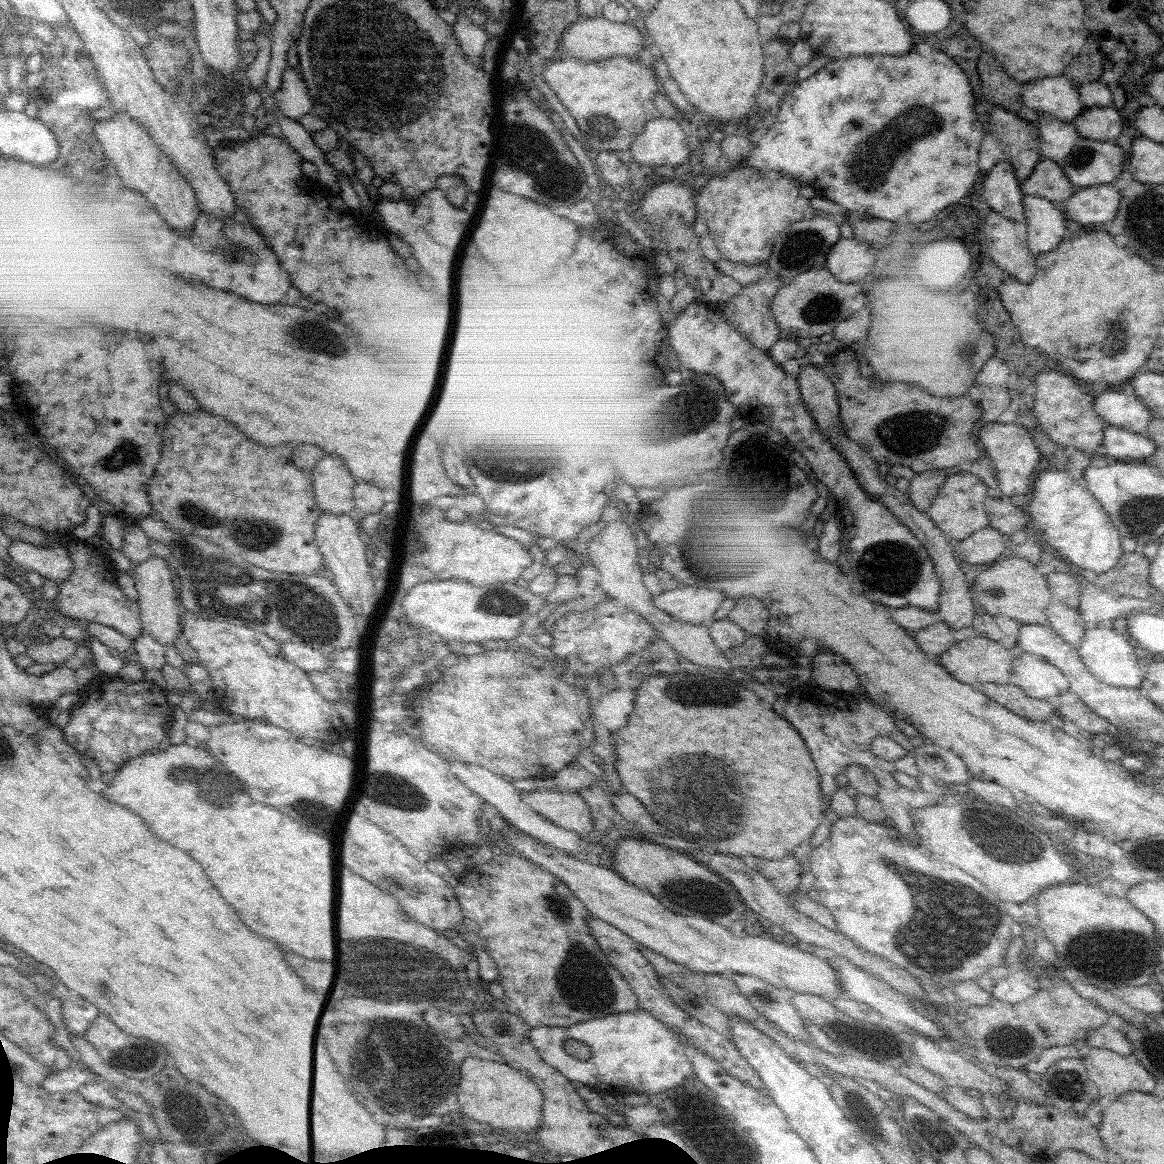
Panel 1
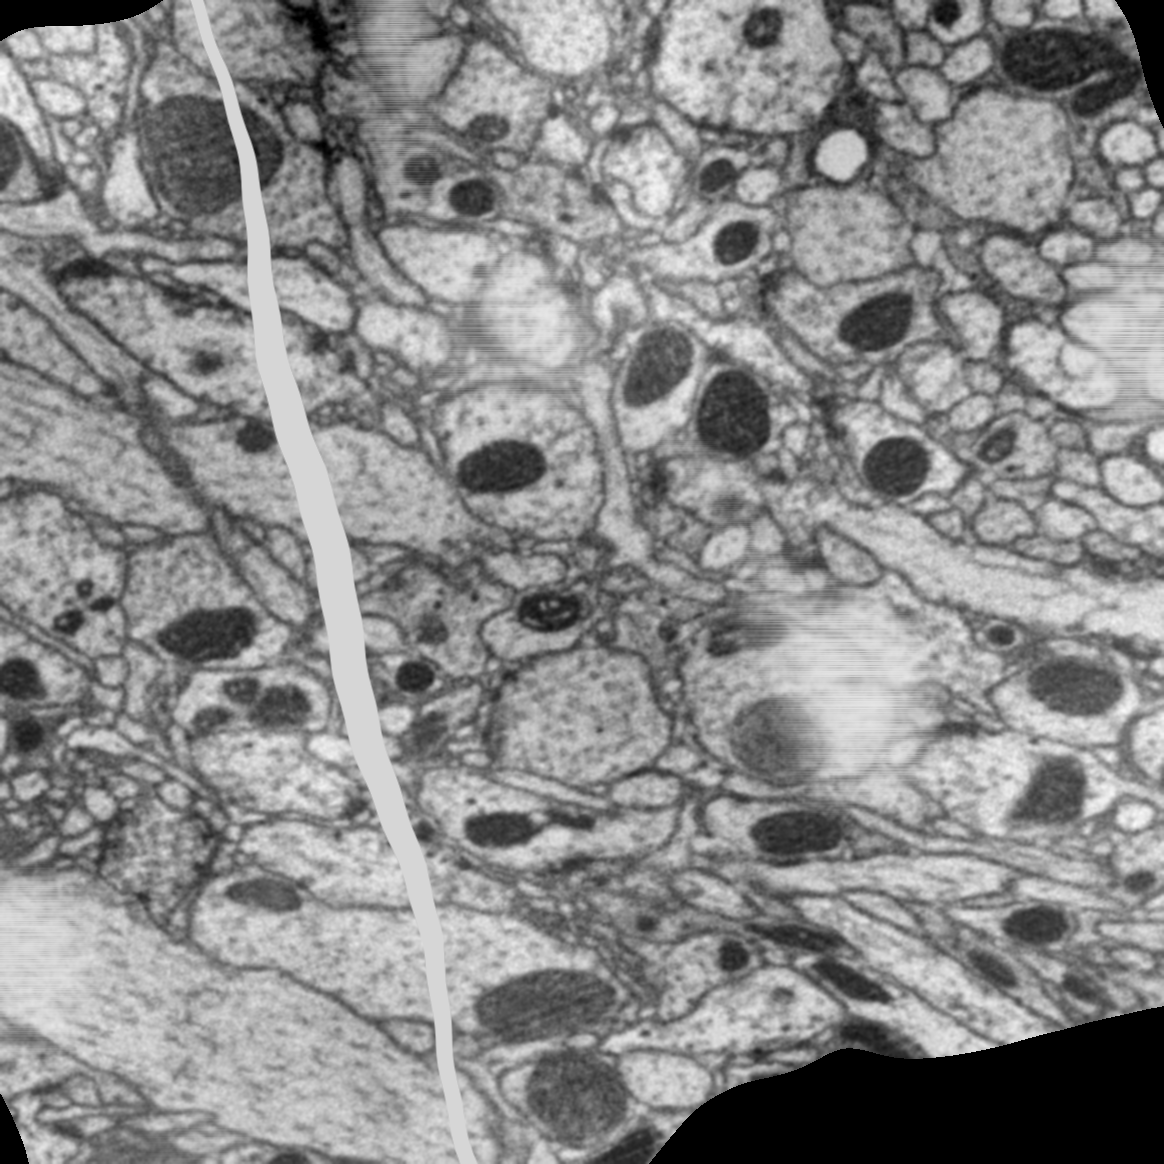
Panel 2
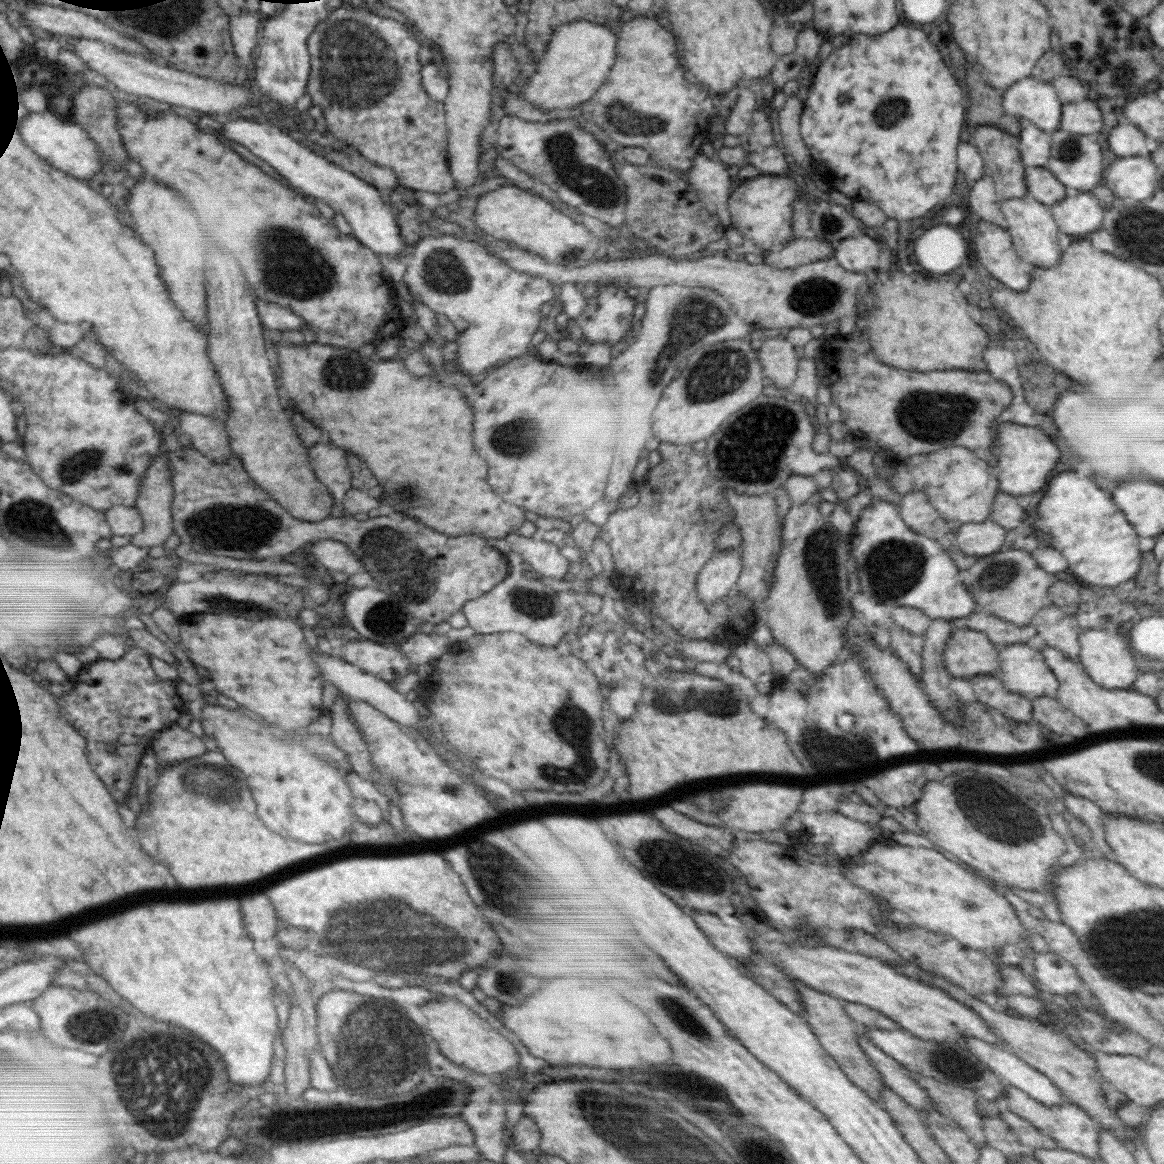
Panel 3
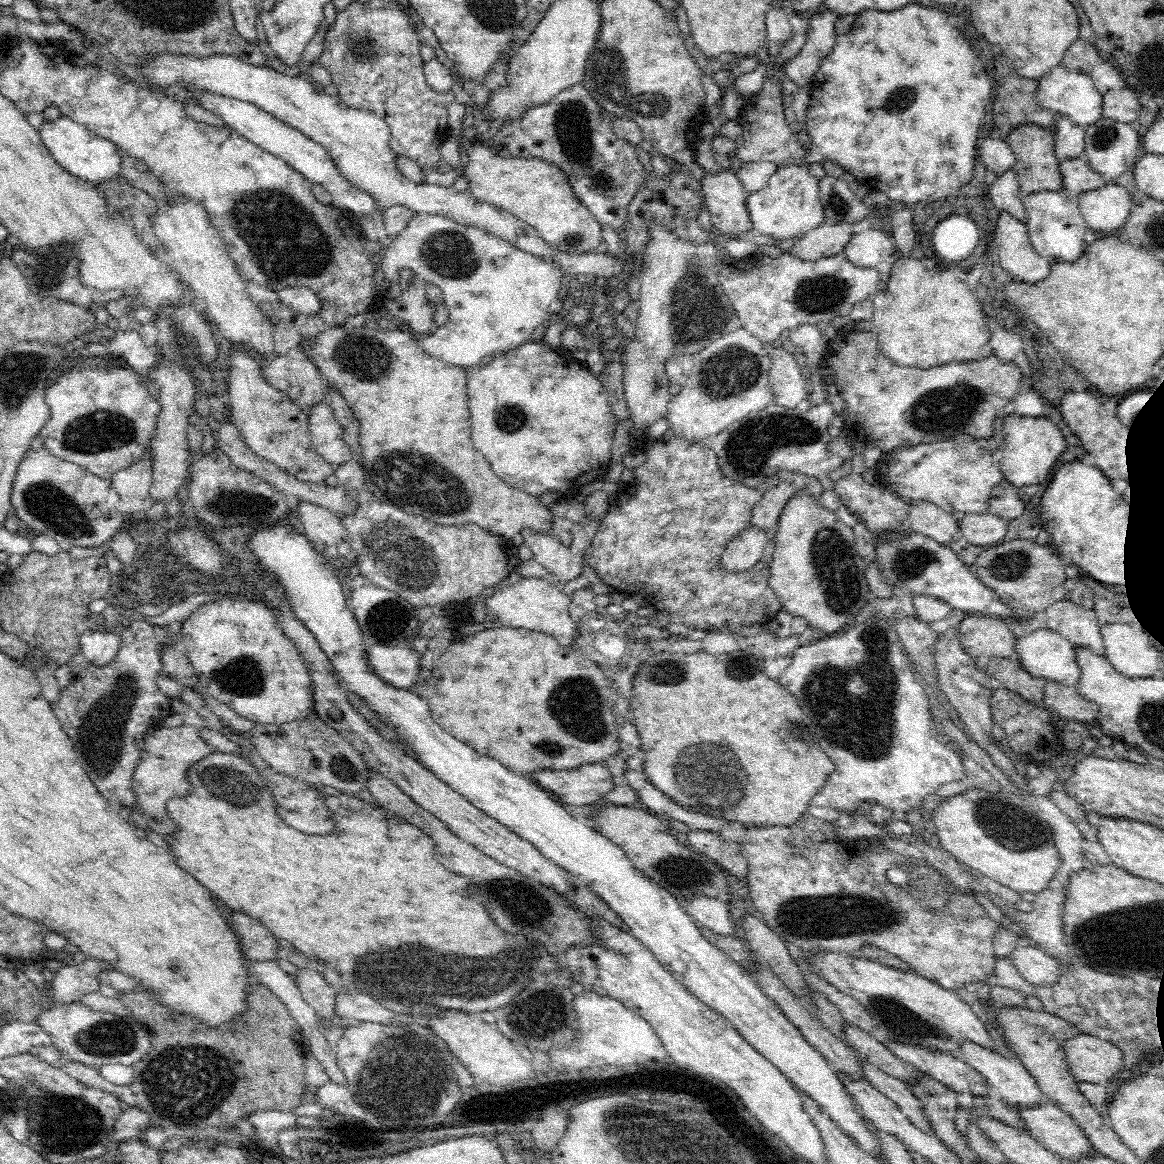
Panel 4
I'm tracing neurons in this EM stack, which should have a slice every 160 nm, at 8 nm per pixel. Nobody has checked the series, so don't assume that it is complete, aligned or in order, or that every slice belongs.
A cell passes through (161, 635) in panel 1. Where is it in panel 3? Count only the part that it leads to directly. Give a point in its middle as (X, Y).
(154, 502)

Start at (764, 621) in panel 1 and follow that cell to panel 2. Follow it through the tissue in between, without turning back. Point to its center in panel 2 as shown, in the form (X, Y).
(768, 539)

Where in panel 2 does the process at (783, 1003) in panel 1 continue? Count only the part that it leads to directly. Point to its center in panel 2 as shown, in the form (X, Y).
(882, 906)

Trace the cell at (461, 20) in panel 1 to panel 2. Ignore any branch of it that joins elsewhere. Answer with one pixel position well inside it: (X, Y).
(303, 120)

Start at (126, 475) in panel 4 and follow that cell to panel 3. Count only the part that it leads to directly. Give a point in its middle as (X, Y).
(124, 521)

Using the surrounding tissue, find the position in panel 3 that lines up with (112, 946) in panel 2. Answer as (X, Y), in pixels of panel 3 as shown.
(44, 786)

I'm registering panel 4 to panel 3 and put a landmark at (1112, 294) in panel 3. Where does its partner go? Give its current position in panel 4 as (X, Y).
(1125, 286)

